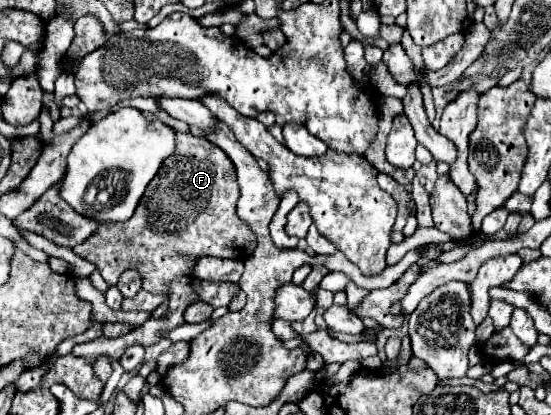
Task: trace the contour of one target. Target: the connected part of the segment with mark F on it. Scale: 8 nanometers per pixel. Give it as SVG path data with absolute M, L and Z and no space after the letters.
M175 131L175 153L167 157L167 161L163 161L159 175L151 179L151 185L147 185L147 193L143 193L143 201L139 201L133 217L117 225L99 223L97 231L87 241L73 247L73 251L83 259L95 263L109 285L117 285L117 279L125 269L135 269L141 273L145 291L161 293L167 297L171 279L191 277L189 271L193 267L195 257L249 257L253 253L253 249L257 247L257 239L253 231L243 225L243 221L237 217L237 199L237 173L227 155L203 137L193 137L191 133Z

